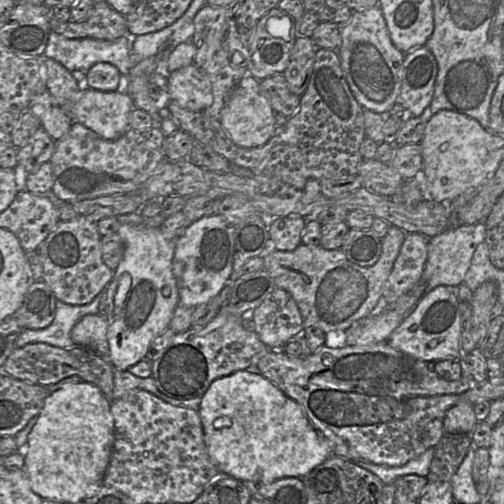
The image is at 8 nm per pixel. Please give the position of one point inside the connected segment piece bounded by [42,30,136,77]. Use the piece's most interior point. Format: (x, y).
(73, 54)

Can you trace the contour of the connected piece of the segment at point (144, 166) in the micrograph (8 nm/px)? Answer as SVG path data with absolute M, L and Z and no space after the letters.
M73 122L69 132L54 143L54 151L48 162L53 167L51 193L55 201L75 202L102 196L128 194L136 190L153 174L157 166L166 160L162 150L147 140L143 134L127 130L116 140L106 140L78 122Z

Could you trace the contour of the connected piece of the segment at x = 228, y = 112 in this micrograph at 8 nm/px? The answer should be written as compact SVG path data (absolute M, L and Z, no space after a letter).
M251 75L243 77L231 92L219 121L233 143L242 148L262 147L272 138L276 128L274 111L260 89L259 80Z

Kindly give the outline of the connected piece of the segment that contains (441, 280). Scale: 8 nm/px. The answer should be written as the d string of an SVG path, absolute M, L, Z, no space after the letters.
M477 223L447 229L442 234L429 238L427 260L420 279L420 281L425 282L425 293L438 286L455 288L462 284L470 267L473 254L478 245L485 241L485 236L485 224Z

